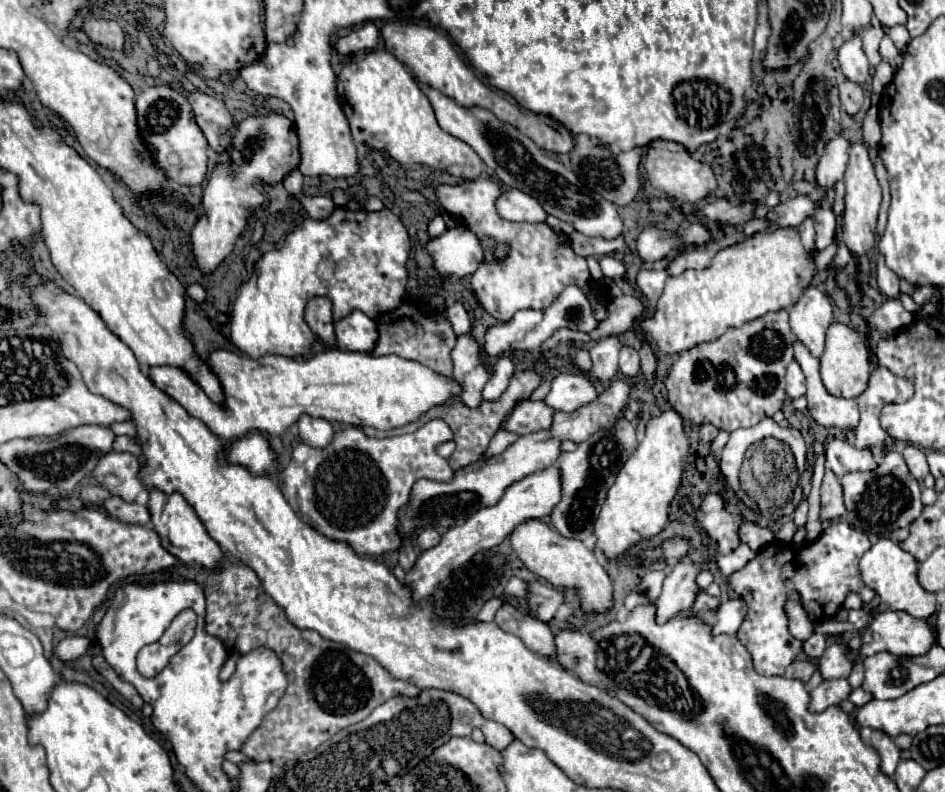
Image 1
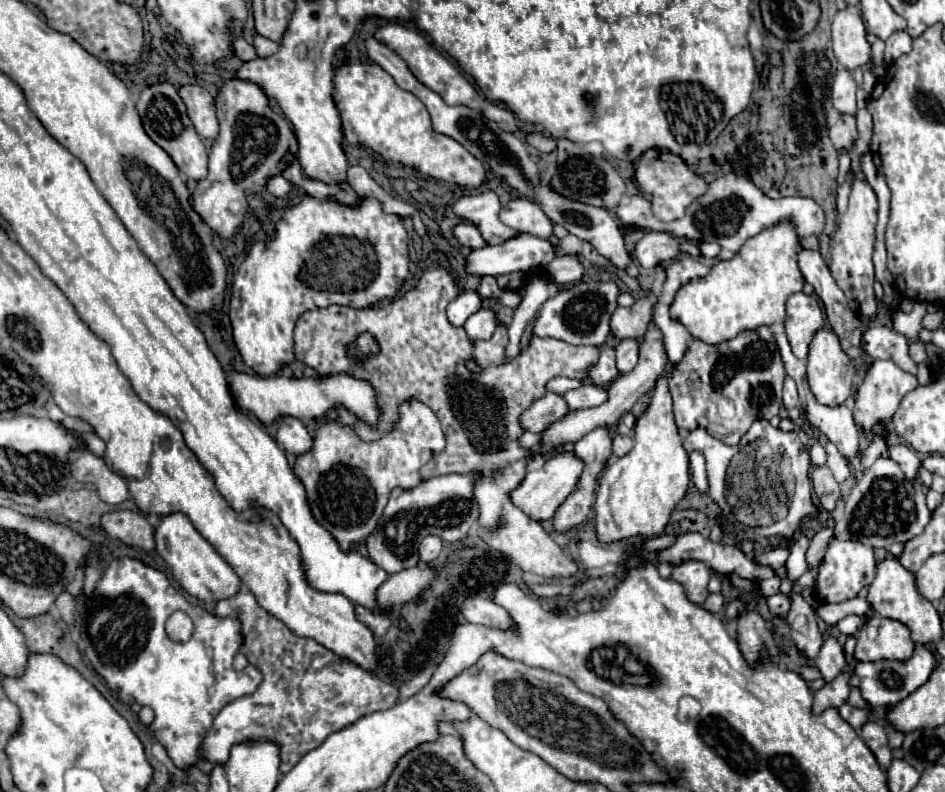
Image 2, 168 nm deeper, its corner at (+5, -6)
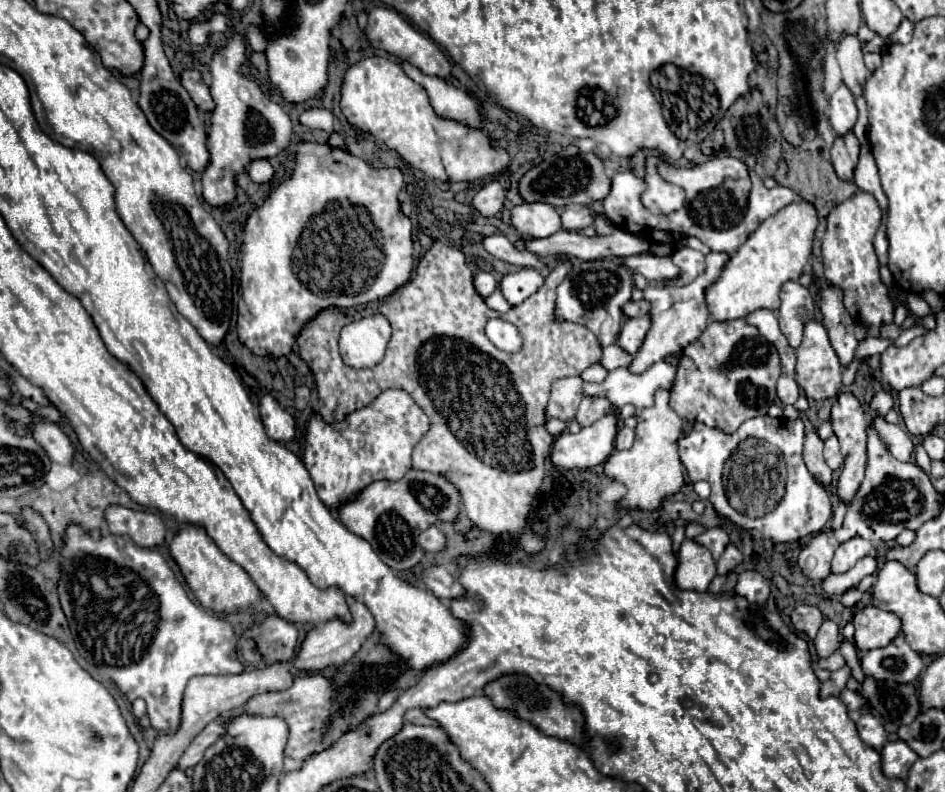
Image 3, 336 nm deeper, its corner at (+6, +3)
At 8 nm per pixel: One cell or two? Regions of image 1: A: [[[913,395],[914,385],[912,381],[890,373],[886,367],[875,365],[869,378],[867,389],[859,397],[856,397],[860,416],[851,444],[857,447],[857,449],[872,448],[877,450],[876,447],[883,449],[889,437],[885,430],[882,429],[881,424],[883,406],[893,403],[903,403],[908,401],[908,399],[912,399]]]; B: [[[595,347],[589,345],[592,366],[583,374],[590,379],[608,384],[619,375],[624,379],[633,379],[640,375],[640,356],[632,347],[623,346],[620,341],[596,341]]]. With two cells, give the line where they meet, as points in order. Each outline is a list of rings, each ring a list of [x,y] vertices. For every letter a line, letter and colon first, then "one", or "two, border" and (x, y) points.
A: one
B: two, border (623, 346), (617, 353), (617, 369), (619, 374)

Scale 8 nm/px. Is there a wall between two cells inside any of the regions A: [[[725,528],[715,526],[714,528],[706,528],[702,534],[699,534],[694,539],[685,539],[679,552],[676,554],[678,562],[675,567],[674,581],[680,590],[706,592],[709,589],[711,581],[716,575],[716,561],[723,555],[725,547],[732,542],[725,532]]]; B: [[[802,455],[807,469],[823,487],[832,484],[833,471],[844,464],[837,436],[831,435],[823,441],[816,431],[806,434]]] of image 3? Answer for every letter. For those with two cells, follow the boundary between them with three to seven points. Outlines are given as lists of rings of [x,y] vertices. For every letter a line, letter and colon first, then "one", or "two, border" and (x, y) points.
A: two, border (693, 540), (703, 545), (715, 561)
B: two, border (824, 441), (823, 457), (826, 464), (833, 470)

